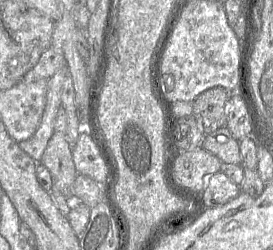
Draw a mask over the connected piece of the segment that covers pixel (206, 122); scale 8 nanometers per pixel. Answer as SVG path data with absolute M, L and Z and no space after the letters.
M214 87L201 93L192 102L192 115L205 135L226 126L225 104L229 96L230 93L224 88Z

